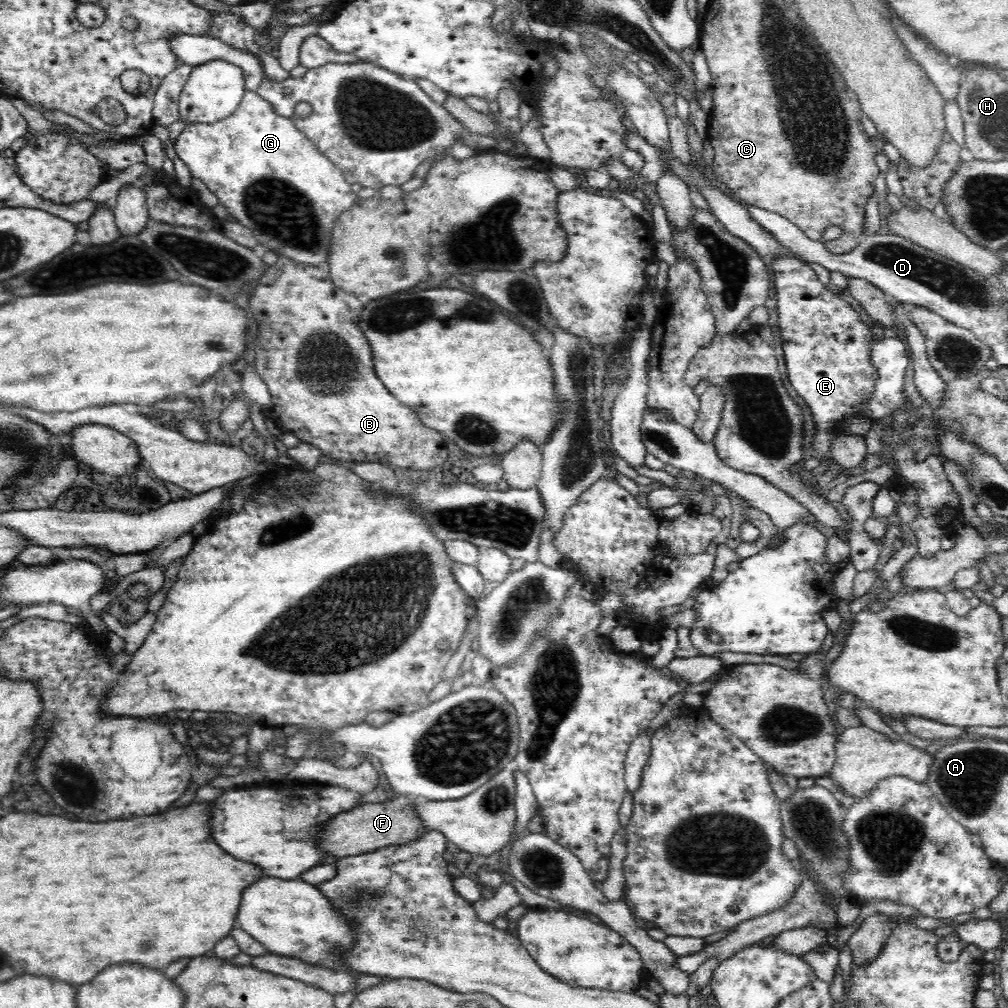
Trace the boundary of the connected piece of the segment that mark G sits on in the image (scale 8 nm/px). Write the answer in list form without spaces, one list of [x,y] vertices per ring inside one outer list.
[[[246,91],[240,106],[230,116],[212,124],[202,124],[198,122],[187,124],[180,136],[178,136],[174,148],[177,158],[185,162],[191,172],[191,176],[200,178],[200,180],[216,194],[218,202],[226,207],[228,214],[234,216],[237,222],[252,231],[254,238],[259,244],[266,245],[269,250],[275,251],[278,256],[286,256],[300,264],[312,265],[316,271],[324,270],[329,255],[333,224],[338,218],[338,215],[341,212],[347,211],[350,207],[353,207],[353,204],[360,199],[360,197],[358,193],[352,192],[352,189],[350,189],[351,183],[344,178],[342,171],[336,168],[336,165],[323,152],[320,152],[303,132],[300,132],[300,130],[296,128],[294,119],[280,116],[280,114],[274,112],[272,104],[260,97],[257,92]]]

